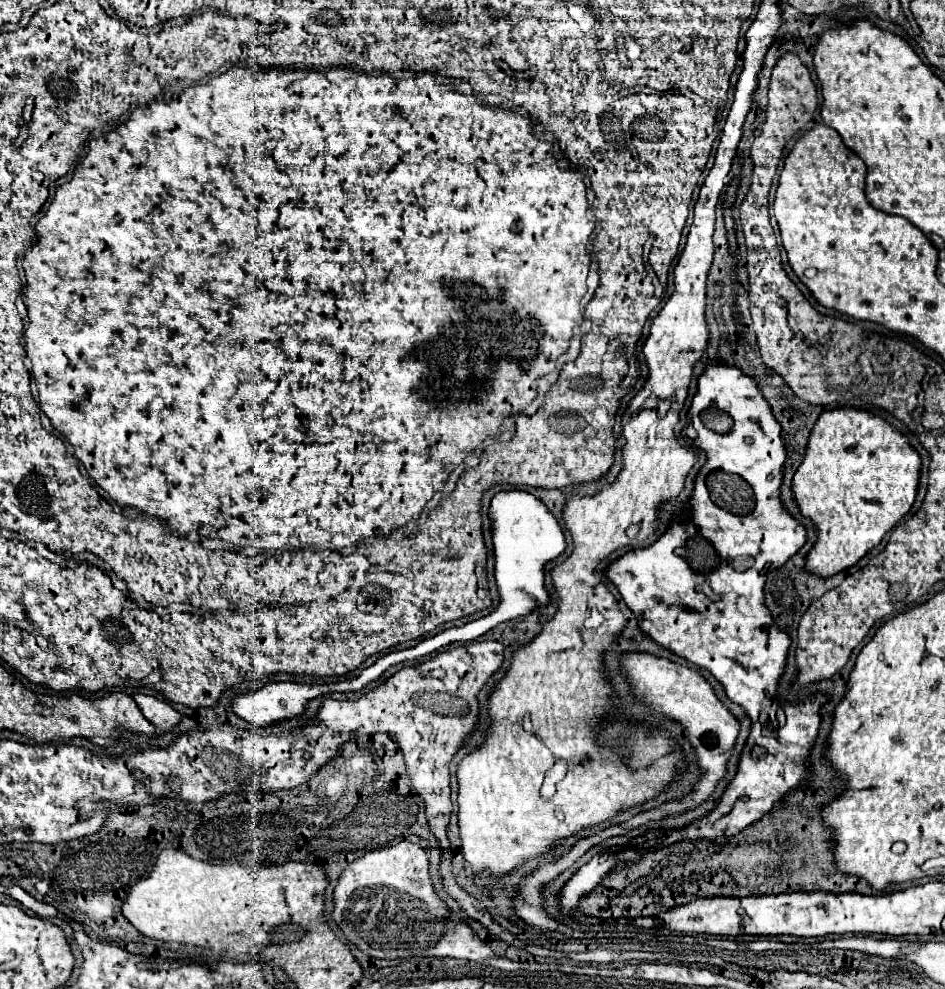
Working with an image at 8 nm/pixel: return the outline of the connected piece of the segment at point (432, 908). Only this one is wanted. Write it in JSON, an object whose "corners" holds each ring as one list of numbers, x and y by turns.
{"corners":[[409,841,369,851,345,869,335,889,333,919,353,945,377,959,419,955,485,961,495,957,467,921,461,921,439,899,433,889,427,851]]}

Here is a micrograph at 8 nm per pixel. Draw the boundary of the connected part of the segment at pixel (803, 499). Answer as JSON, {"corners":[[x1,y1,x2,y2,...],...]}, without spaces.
{"corners":[[849,405,823,411,811,431,805,459,793,477,799,509,819,529,819,541,807,555,805,567,823,577,853,567,909,513,919,473,919,453,883,417]]}

